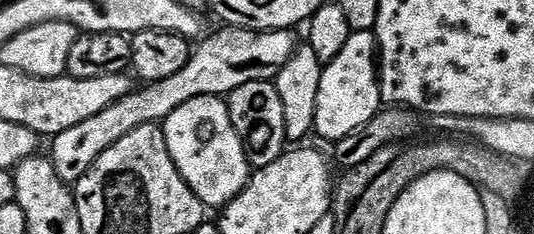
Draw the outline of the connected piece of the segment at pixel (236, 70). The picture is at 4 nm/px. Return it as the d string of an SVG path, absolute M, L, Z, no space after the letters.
M227 26L222 30L224 32L219 32L216 36L208 35L202 41L204 44L192 51L191 61L187 63L185 70L181 70L181 74L146 85L151 94L161 94L157 102L153 102L157 122L166 120L169 114L173 114L173 110L177 110L177 106L196 100L199 96L223 98L233 90L245 86L245 82L274 81L297 49L296 33L290 28L280 26L273 32L254 32L248 28Z

